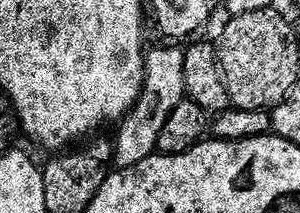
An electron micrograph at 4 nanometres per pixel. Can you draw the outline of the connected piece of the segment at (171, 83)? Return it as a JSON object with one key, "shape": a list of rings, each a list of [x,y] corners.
{"shape":[[[181,47],[150,48],[146,54],[146,84],[142,87],[142,94],[138,103],[130,109],[119,125],[120,132],[115,137],[115,165],[127,168],[152,156],[160,142],[160,130],[164,130],[164,122],[168,122],[172,110],[180,106],[180,102],[187,99],[185,84],[185,56]]]}

